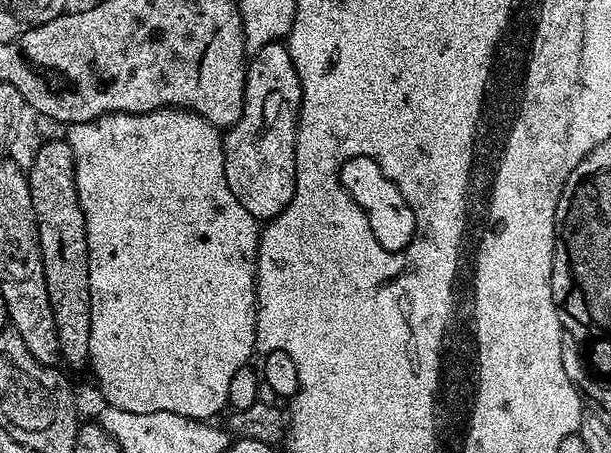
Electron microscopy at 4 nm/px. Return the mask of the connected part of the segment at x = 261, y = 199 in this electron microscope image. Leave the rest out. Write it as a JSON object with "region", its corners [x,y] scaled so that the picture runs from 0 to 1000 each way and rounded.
{"region":[[[439,119],[411,139],[399,192],[399,252],[365,298],[370,389],[393,448],[444,486],[466,470],[484,422],[484,283],[491,249],[491,170],[476,128]]]}

